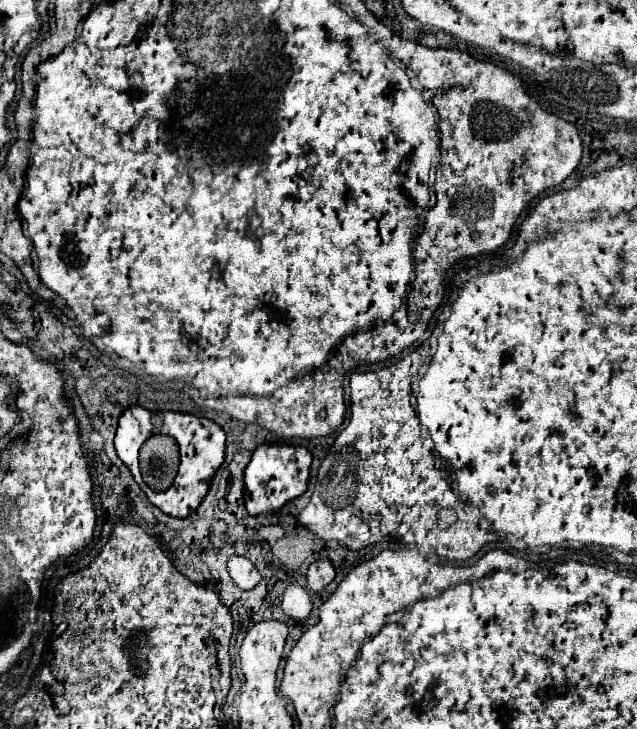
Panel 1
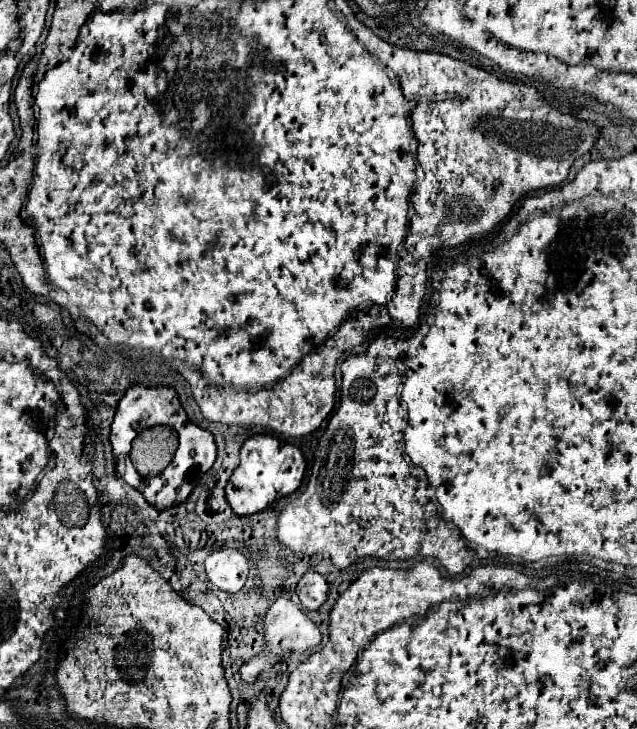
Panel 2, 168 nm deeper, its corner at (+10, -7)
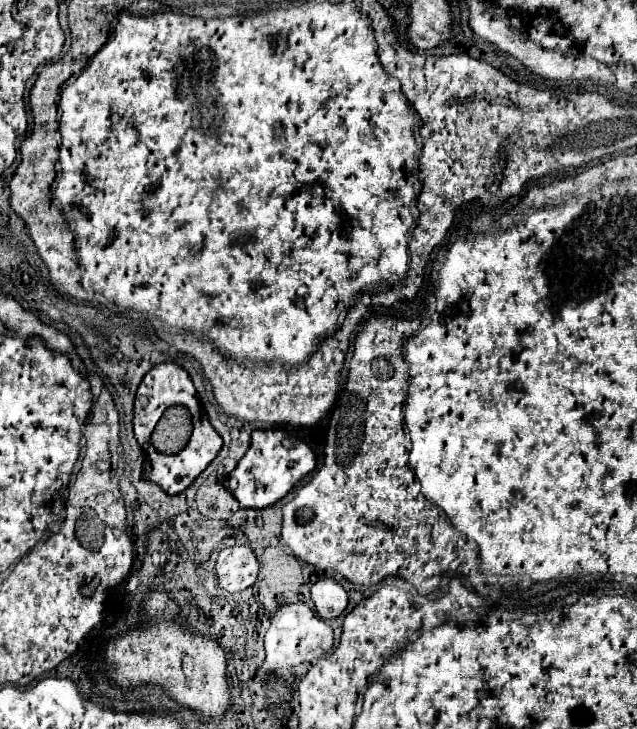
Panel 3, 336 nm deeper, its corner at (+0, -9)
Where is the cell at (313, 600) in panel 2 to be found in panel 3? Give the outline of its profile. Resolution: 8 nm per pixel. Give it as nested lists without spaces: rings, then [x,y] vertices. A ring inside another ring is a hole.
[[[322,578],[316,584],[312,584],[312,602],[316,606],[316,612],[320,618],[336,618],[340,616],[348,606],[346,590],[334,580],[334,578]]]

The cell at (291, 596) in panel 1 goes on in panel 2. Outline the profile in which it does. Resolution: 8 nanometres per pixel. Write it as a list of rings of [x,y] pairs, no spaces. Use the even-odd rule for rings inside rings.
[[[278,598],[266,612],[264,618],[264,642],[266,648],[260,650],[254,658],[250,658],[246,664],[240,666],[238,674],[246,684],[252,684],[258,680],[260,674],[268,672],[274,664],[280,664],[286,660],[288,654],[300,654],[306,652],[314,646],[318,646],[322,642],[322,632],[318,630],[318,626],[288,598]]]

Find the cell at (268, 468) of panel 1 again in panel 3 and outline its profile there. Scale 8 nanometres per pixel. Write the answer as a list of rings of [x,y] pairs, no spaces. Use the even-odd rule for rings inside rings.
[[[254,430],[248,452],[232,472],[232,478],[236,478],[238,482],[232,494],[244,508],[260,510],[272,506],[274,502],[284,498],[298,480],[310,474],[314,466],[316,466],[316,456],[304,440],[294,436],[288,438],[288,434],[280,430]]]

